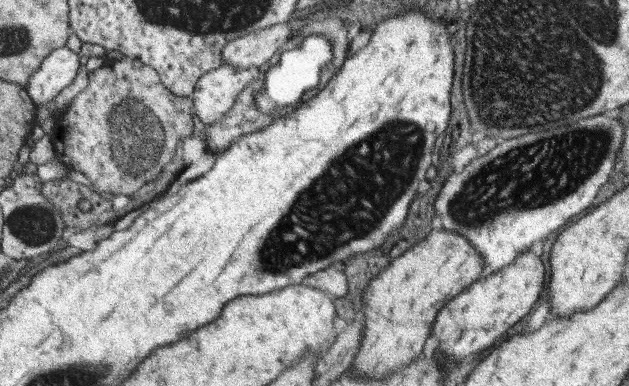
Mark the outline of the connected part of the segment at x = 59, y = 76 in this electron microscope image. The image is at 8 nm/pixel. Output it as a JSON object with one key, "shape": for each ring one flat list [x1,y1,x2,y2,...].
{"shape":[[66,46,57,48,33,73,25,92,36,105,50,103,64,87,74,81,80,69,80,55]]}

